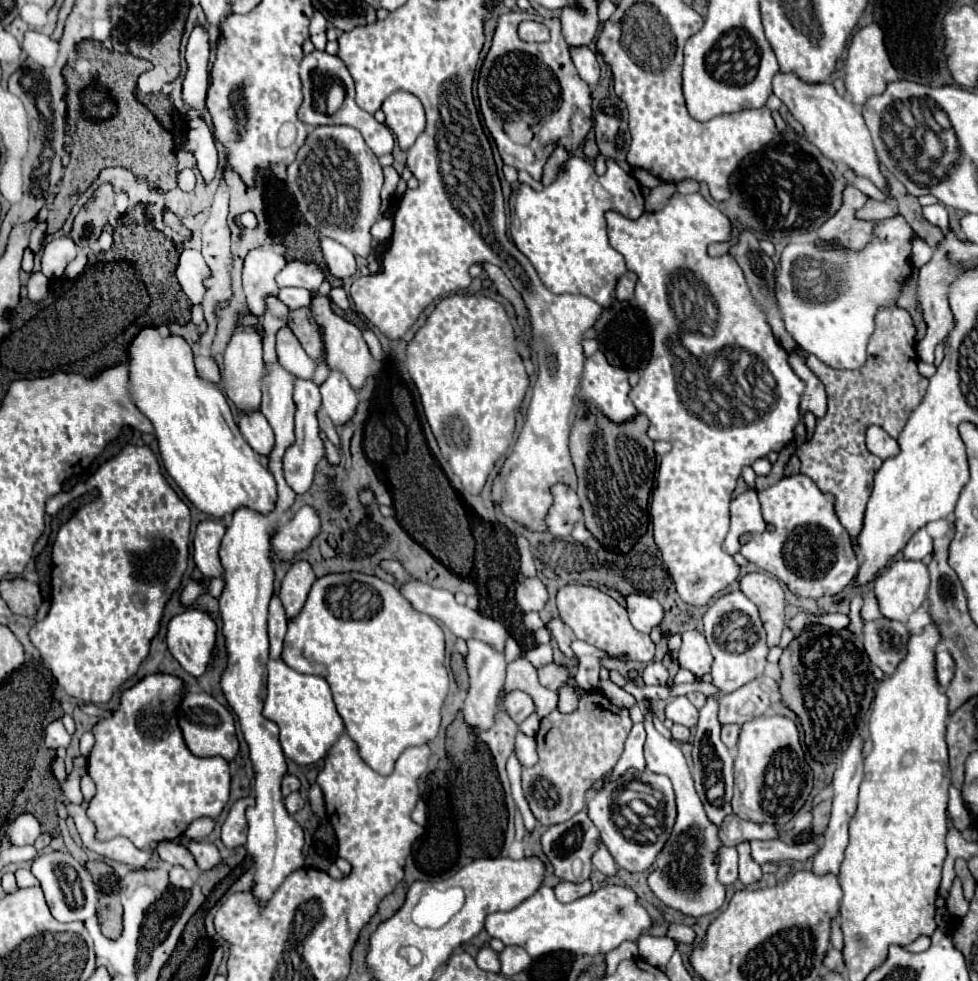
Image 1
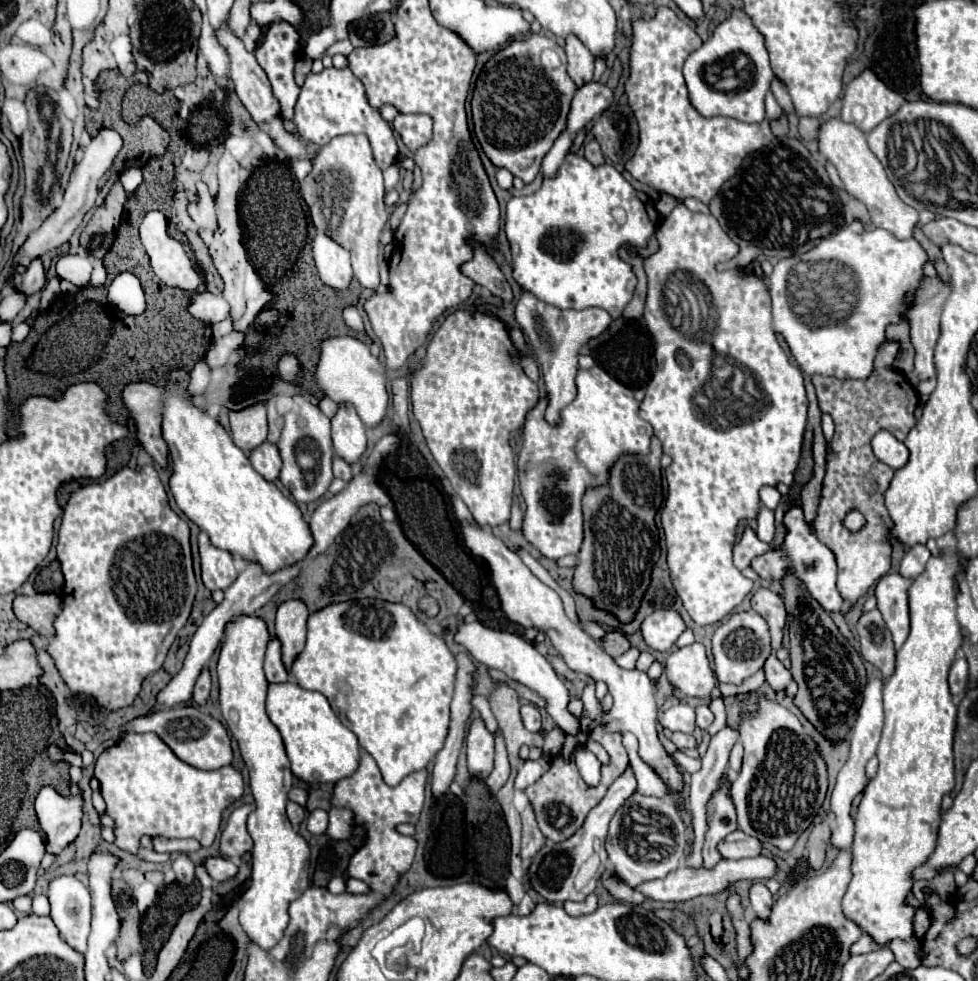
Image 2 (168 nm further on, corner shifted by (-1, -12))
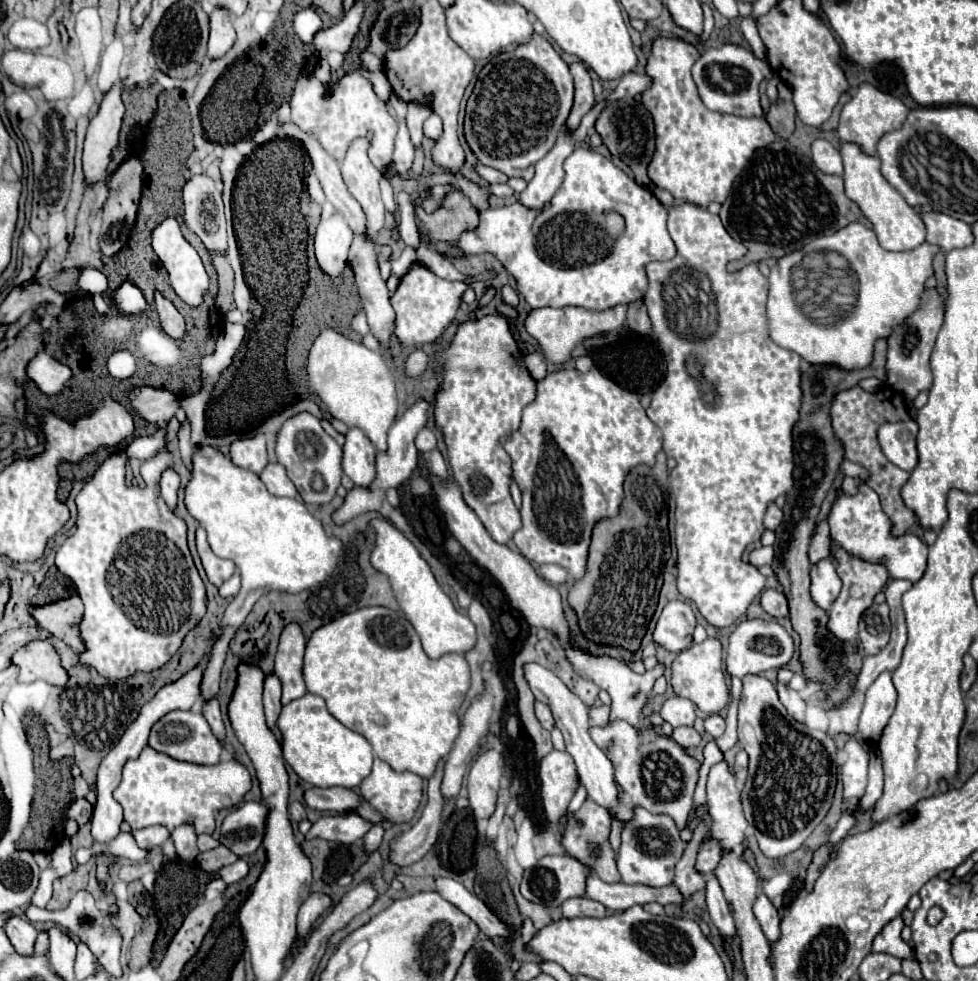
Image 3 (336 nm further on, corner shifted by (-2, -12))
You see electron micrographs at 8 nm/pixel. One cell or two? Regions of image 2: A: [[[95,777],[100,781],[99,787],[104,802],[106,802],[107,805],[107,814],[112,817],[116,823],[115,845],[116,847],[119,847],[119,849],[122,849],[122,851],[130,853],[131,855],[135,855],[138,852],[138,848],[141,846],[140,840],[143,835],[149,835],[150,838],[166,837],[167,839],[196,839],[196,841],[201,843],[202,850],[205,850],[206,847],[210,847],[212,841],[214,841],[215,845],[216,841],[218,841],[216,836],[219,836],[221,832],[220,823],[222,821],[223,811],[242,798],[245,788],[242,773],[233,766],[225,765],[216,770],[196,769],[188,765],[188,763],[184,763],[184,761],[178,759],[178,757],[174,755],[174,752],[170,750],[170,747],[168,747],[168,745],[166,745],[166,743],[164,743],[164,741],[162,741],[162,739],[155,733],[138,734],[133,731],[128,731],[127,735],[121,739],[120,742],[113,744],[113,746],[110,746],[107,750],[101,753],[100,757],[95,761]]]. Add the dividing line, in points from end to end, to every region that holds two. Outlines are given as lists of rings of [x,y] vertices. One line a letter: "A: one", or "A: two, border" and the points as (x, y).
A: one

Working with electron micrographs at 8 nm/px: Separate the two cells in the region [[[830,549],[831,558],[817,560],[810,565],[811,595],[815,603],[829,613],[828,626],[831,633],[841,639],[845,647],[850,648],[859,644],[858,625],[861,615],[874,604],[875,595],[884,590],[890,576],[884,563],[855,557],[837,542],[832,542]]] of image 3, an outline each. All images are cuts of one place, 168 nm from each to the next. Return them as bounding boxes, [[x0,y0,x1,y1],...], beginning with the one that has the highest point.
[[829,542,890,648],[810,558,842,612]]

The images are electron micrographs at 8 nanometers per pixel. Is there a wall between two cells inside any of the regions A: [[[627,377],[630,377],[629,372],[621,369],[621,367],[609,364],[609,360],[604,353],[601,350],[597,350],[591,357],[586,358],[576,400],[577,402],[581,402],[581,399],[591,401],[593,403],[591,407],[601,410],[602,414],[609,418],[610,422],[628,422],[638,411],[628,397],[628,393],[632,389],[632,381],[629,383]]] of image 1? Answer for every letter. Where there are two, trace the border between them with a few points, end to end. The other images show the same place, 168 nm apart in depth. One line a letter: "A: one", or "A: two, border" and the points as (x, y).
A: one

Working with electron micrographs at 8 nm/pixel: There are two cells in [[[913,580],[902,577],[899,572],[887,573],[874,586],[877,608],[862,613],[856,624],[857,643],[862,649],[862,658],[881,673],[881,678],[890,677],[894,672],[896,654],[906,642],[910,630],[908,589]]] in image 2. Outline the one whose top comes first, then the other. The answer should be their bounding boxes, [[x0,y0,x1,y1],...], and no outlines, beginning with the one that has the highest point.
[[874,572,913,649],[856,609,897,678]]

